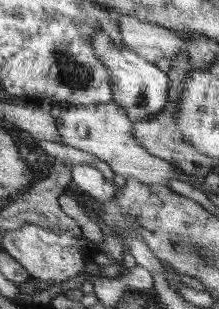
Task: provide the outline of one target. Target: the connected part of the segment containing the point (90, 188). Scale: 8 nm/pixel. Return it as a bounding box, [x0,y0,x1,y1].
[71,163,115,203]

